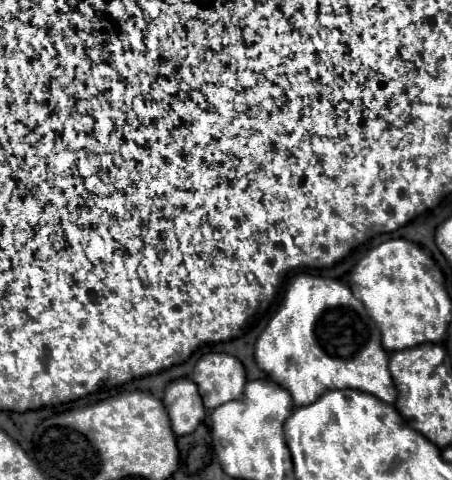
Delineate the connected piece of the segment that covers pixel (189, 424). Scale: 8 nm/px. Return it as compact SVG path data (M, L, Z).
M175 379L165 387L163 405L171 419L171 429L175 435L187 435L197 429L205 417L203 401L197 385L189 379Z

